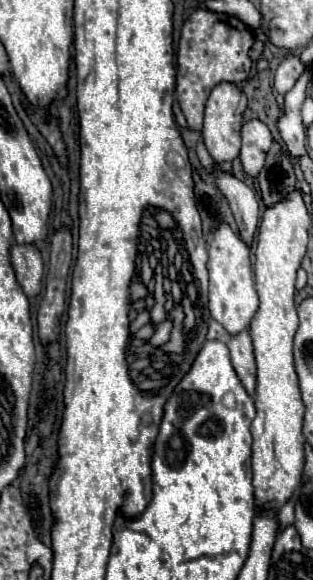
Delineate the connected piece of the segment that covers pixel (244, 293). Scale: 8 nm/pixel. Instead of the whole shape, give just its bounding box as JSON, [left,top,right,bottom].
[208,226,258,336]

